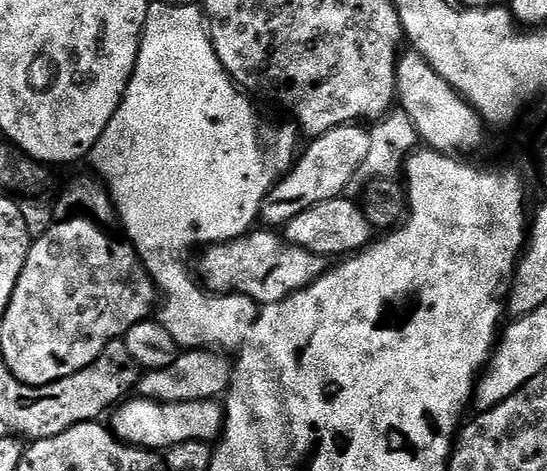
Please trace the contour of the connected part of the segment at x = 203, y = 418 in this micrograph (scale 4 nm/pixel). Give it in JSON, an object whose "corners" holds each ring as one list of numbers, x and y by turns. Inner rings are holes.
{"corners":[[132,397,111,412,110,430,129,447,142,447,159,452,186,441,211,444,224,430,224,408,217,400,199,399,189,403,155,403,152,399],[161,447,161,448,160,448]]}

